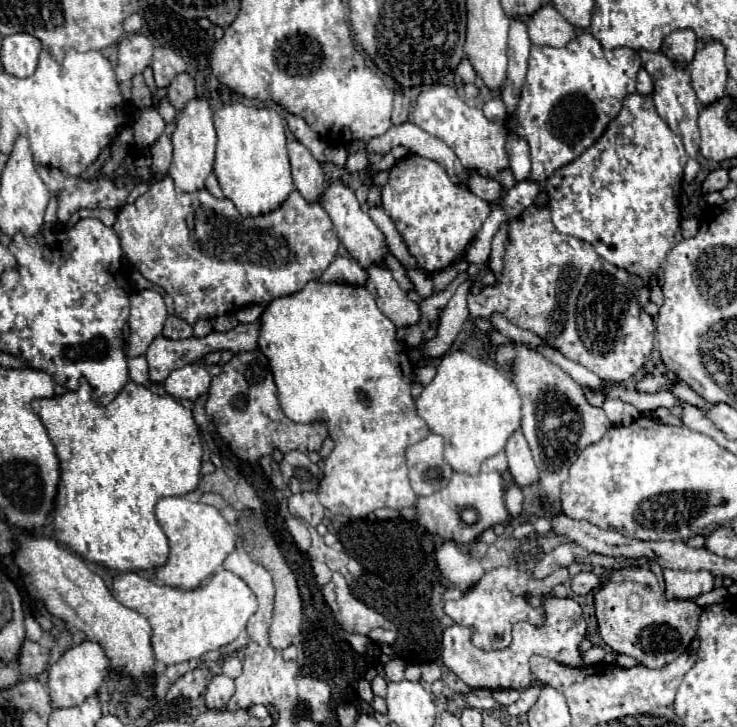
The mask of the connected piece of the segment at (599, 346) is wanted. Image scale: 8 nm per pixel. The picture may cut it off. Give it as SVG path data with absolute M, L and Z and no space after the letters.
M541 190L529 208L507 222L503 278L493 286L483 288L479 296L469 296L469 312L473 318L491 318L495 312L503 314L511 324L539 334L563 356L583 364L599 378L633 378L643 368L653 348L653 318L643 312L643 304L649 302L649 290L643 286L639 276L617 266L613 272L607 268L611 266L603 262L591 244L555 230L551 222L549 196Z

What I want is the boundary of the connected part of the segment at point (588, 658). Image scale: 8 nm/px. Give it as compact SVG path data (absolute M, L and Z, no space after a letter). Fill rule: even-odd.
M591 646L585 654L583 654L583 666L591 666L591 664L597 664L605 658L605 650L601 646Z

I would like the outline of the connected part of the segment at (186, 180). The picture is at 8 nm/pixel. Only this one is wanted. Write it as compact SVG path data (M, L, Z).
M193 98L181 114L177 114L177 130L173 132L173 162L169 176L175 182L177 192L197 192L205 188L207 176L213 172L215 162L215 126L213 112L203 98Z

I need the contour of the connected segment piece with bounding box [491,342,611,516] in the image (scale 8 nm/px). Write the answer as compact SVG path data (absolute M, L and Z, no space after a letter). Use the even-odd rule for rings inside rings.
M521 342L503 344L491 352L491 360L503 372L511 374L511 380L515 382L519 396L523 398L521 428L533 452L535 464L539 468L539 482L553 506L551 512L559 516L561 514L559 488L569 478L569 466L577 460L579 452L585 446L603 438L603 434L611 428L611 422L607 420L601 408L595 408L585 400L583 388L571 376L567 376L557 364L547 360L539 350Z

